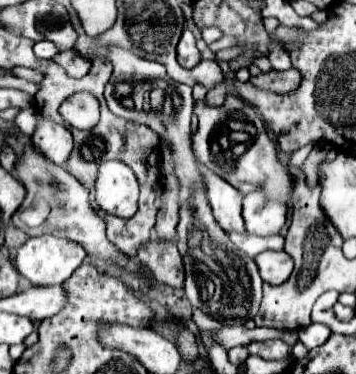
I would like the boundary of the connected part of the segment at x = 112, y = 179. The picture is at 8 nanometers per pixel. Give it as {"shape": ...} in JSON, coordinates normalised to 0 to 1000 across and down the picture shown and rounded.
{"shape":[[[337,428],[292,433],[270,481],[270,540],[287,561],[343,583],[388,561],[388,487],[371,449]]]}

